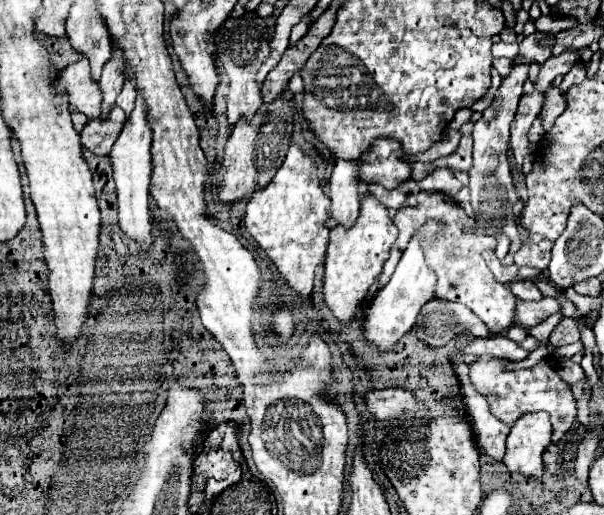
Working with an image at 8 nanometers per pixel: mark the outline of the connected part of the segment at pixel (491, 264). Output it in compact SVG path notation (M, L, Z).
M486 250L486 252L482 252L482 258L486 260L488 268L492 270L494 278L496 278L498 282L502 282L502 284L510 284L510 282L516 280L516 276L518 276L518 266L516 266L516 264L512 264L512 266L504 266L504 264L500 264L500 260L498 260L496 254L494 254L494 250Z

